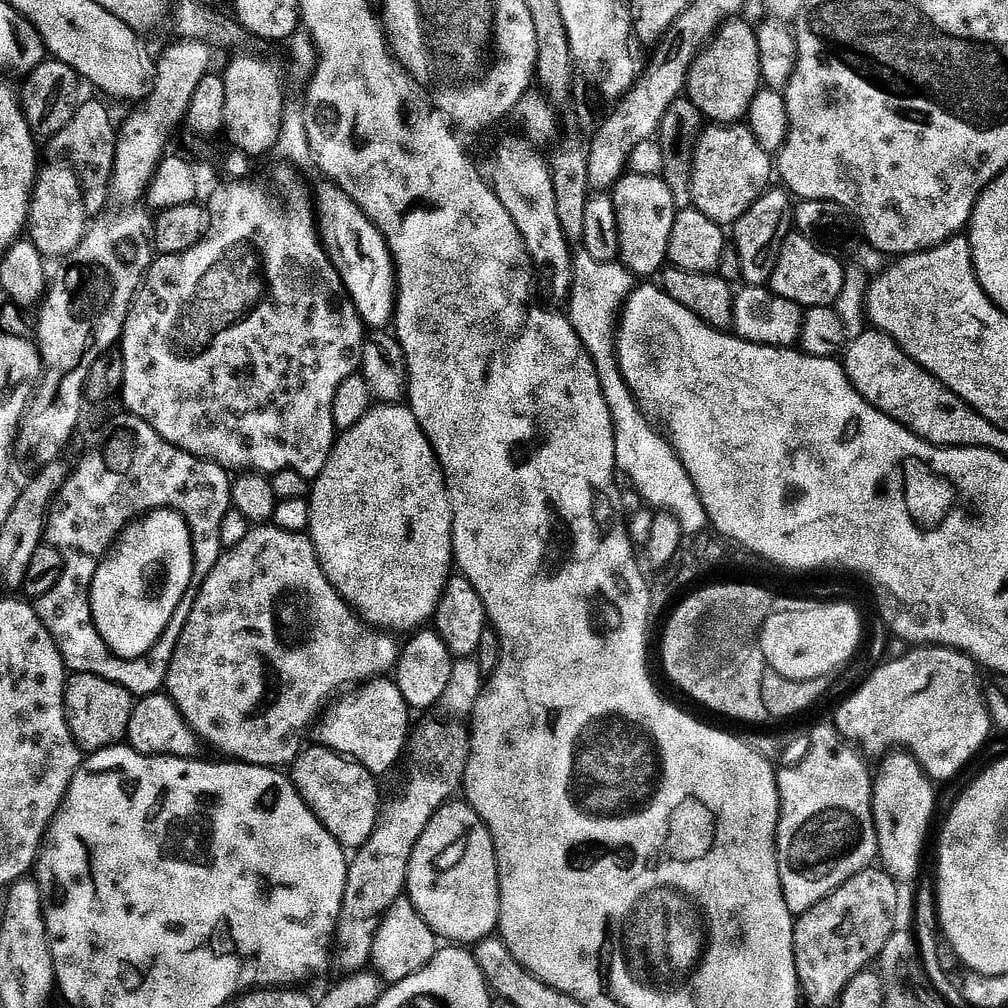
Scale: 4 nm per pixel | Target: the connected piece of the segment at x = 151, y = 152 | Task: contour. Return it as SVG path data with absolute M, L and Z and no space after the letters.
M198 41L177 42L155 61L151 89L141 108L136 108L121 123L116 137L116 157L112 171L111 199L120 206L136 206L145 199L150 182L168 148L168 131L185 123L190 98L198 90L198 82L209 75L214 52Z

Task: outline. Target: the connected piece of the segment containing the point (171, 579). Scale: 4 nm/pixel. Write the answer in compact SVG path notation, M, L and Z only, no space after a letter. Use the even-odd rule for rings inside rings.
M159 508L157 512L149 512L133 520L120 533L114 550L100 561L90 593L92 621L108 645L109 653L121 660L137 660L139 656L146 656L155 644L159 644L161 636L169 631L168 623L176 607L192 587L192 535L184 517L168 508Z

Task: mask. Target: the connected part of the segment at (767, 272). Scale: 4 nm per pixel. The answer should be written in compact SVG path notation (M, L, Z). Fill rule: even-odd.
M779 191L765 192L730 228L731 243L738 250L740 280L750 288L771 285L774 268L778 266L778 258L782 254L782 246L794 228L793 197L787 191Z

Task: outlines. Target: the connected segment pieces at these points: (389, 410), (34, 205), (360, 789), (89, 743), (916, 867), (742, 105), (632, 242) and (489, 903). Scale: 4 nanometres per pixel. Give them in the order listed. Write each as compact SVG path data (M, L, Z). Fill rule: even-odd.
M386 404L373 407L371 412L358 422L349 432L339 433L338 439L332 445L332 452L328 456L326 466L320 471L310 488L307 497L310 506L308 515L308 531L312 546L316 551L316 561L320 564L324 577L328 579L330 586L334 588L348 607L363 621L368 628L379 630L384 634L397 634L396 632L411 633L420 630L424 624L436 615L436 606L444 593L444 587L448 584L448 577L454 572L454 557L452 554L452 503L448 497L448 487L444 481L444 471L440 469L440 463L436 457L436 451L432 443L426 438L422 426L418 426L418 418L414 418L411 407L400 404Z
M52 162L49 168L41 167L36 177L36 188L32 191L32 203L28 205L27 239L45 258L68 258L78 251L89 227L90 218L84 209L84 191L80 189L80 180L75 172L56 162Z
M314 744L314 747L301 749L297 753L290 765L288 777L303 802L341 848L355 850L369 840L378 819L379 807L373 773L355 760L332 752L324 745Z
M77 672L67 677L64 685L64 718L70 735L85 753L100 752L119 745L127 737L134 697L122 686L89 672Z
M903 750L893 751L879 761L880 769L875 769L872 781L872 820L878 834L879 863L885 872L897 882L912 880L920 872L920 855L924 852L924 839L932 824L932 811L936 808L936 792L933 781L924 773L924 768Z
M733 18L716 33L711 43L696 57L688 75L686 96L687 99L694 102L694 106L698 106L698 110L704 115L705 121L716 126L736 126L747 117L750 102L761 87L760 55L756 41L756 28L753 25L748 25L744 18Z
M628 172L620 177L610 195L618 214L619 263L629 268L637 278L652 278L656 271L657 275L668 264L670 230L674 230L678 211L670 186L666 186L663 175L643 176Z
M463 799L442 805L422 830L408 862L406 896L445 941L475 946L497 931L500 879L496 851L488 829Z

